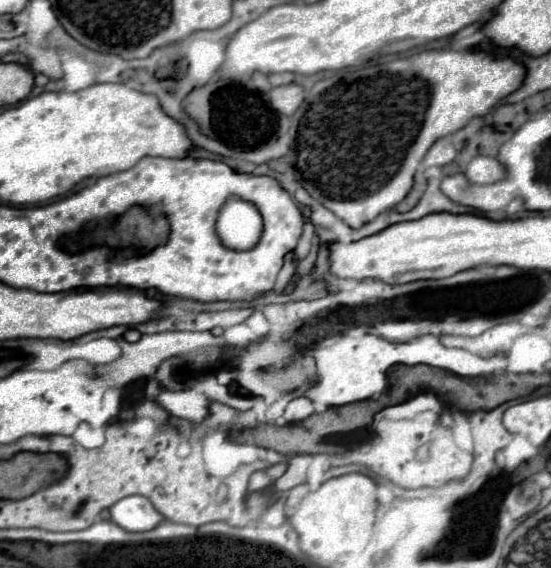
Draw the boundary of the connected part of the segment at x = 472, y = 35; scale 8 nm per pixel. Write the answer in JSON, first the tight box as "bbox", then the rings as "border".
{"bbox":[452,23,486,49],"border":[[[472,23],[468,27],[464,27],[462,31],[458,31],[452,39],[452,47],[458,47],[458,49],[464,49],[464,47],[472,47],[472,45],[478,45],[486,39],[484,31],[482,31],[484,23]]]}

